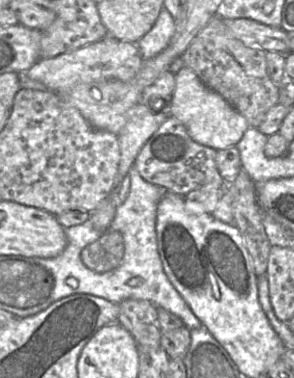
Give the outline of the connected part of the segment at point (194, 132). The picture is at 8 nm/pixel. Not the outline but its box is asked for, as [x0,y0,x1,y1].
[170,67,249,150]

